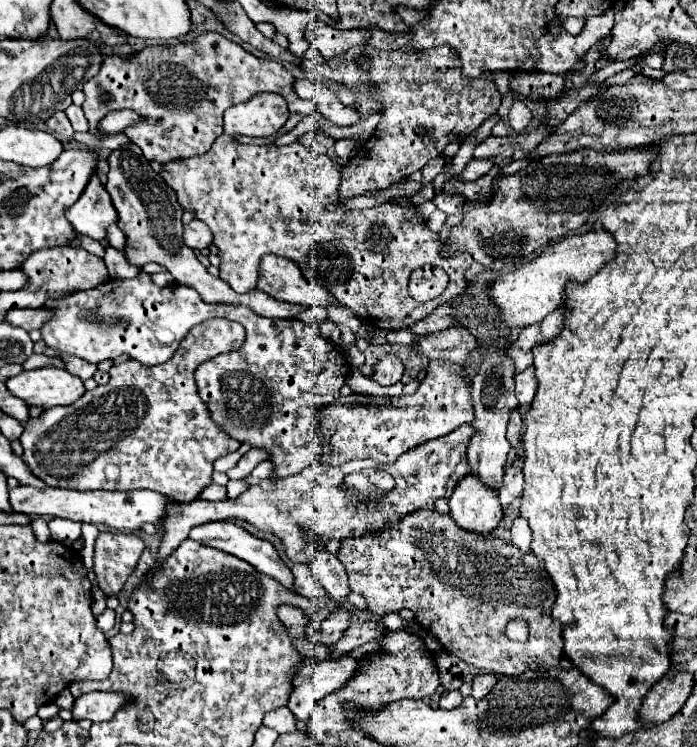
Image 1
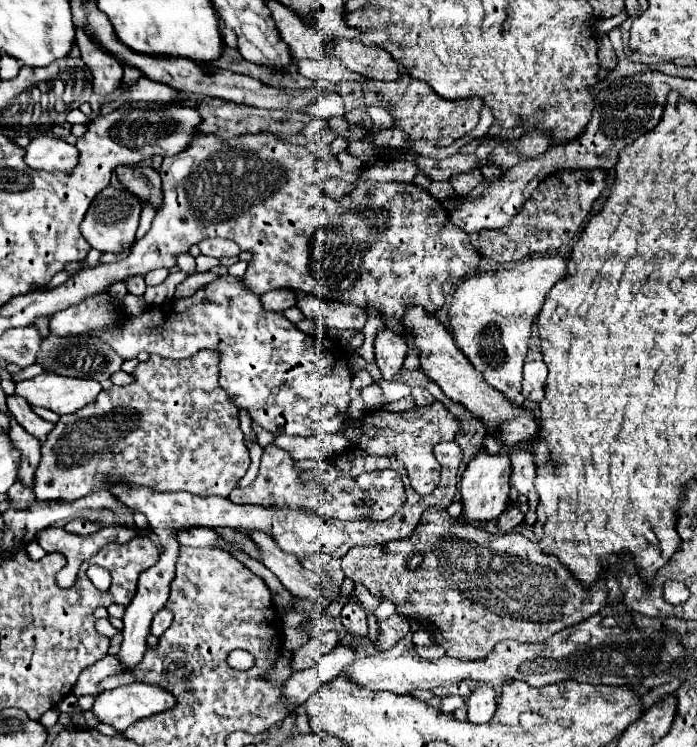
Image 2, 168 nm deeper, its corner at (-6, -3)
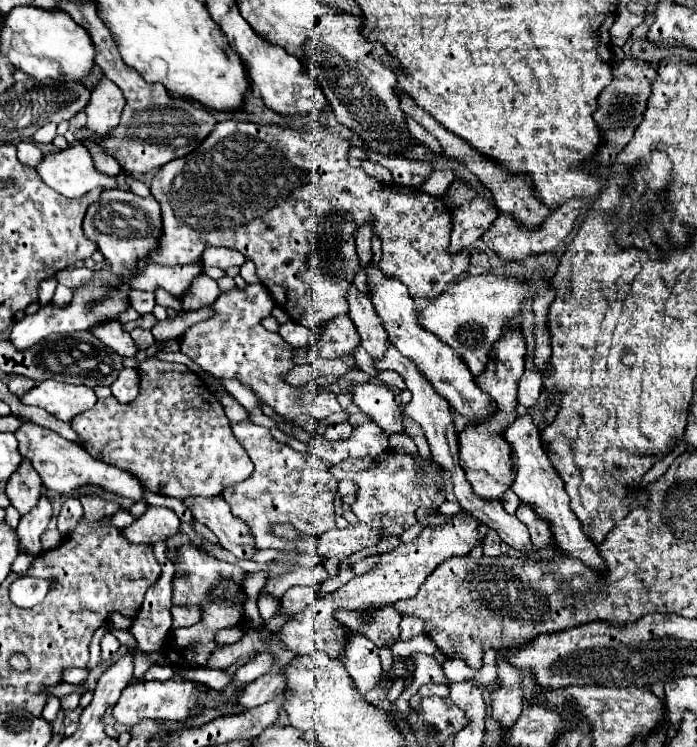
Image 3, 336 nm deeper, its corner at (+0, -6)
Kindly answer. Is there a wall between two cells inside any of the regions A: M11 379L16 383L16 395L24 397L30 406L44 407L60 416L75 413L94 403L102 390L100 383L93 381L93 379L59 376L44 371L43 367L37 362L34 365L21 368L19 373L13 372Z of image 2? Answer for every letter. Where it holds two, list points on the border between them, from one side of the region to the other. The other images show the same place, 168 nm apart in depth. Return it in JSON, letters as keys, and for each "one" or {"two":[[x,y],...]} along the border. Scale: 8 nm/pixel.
{"A":{"two":[[44,372],[21,380],[16,384]]}}

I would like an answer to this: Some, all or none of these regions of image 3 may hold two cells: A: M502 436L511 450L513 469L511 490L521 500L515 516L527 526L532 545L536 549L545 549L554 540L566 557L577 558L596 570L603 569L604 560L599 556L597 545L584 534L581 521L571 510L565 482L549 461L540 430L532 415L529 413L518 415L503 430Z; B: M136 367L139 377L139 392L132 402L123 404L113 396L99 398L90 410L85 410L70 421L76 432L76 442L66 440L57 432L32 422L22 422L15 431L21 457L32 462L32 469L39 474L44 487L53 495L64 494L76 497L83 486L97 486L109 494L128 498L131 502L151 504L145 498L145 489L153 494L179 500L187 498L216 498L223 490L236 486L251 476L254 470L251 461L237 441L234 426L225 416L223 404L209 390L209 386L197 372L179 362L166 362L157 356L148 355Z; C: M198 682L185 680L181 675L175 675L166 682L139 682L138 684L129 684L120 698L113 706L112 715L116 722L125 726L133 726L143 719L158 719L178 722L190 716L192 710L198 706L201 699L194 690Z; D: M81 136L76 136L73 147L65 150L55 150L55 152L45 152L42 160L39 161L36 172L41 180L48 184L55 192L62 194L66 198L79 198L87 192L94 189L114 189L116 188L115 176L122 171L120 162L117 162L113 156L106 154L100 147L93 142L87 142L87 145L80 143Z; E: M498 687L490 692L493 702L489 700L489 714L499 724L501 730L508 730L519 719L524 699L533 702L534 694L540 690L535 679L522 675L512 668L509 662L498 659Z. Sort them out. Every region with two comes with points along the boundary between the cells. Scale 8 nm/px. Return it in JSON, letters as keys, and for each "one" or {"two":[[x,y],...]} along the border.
{"A":{"two":[[521,501],[525,501],[547,523],[553,539]]},"B":{"two":[[76,442],[96,459],[129,471],[144,489]]},"C":"one","D":{"two":[[86,145],[85,147],[90,154],[94,167],[114,177]]},"E":"one"}

